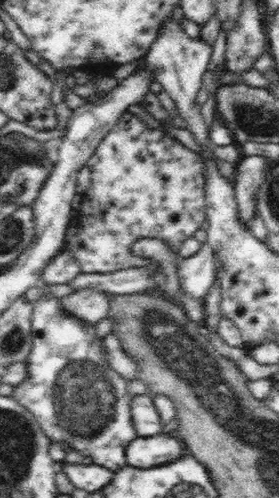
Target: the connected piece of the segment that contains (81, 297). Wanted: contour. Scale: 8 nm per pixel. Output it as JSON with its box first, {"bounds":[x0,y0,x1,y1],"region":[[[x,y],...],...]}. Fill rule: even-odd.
{"bounds":[61,289,110,326],"region":[[[80,289],[61,299],[61,308],[88,326],[96,326],[107,317],[110,293],[101,293],[94,289]]]}

